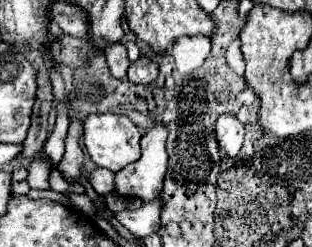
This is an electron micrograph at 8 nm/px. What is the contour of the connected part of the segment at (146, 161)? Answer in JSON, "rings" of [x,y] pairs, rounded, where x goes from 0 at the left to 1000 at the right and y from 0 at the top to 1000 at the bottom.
{"rings":[[[494,506],[455,547],[455,636],[372,700],[365,741],[385,789],[487,814],[500,806],[500,781],[519,781],[526,709],[538,676],[532,555],[538,514],[526,506]]]}

